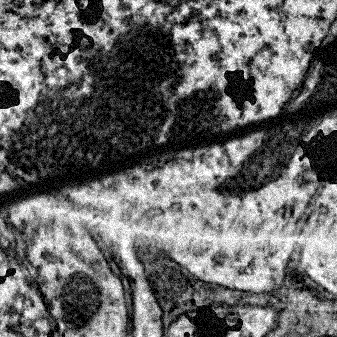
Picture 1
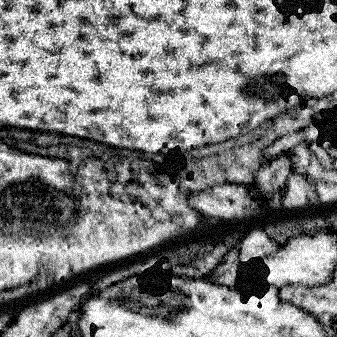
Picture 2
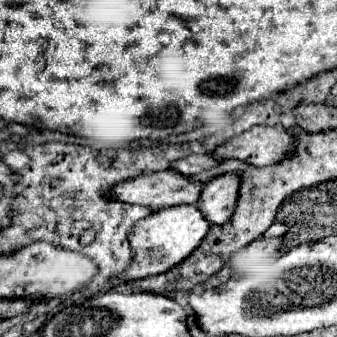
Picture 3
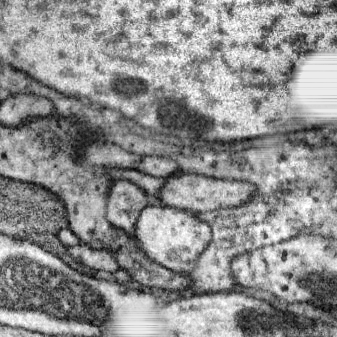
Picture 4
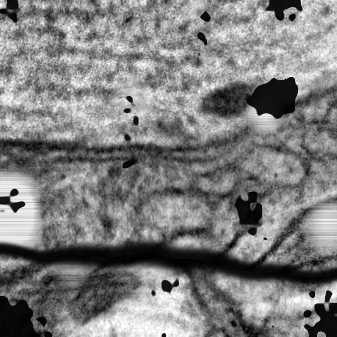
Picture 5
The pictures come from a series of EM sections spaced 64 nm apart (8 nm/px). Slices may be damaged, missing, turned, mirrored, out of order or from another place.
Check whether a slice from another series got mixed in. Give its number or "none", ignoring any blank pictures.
1

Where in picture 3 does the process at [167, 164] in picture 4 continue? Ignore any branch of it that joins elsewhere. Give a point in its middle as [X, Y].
[192, 165]

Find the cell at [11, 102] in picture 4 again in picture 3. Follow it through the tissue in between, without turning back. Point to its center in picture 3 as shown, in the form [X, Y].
[314, 118]

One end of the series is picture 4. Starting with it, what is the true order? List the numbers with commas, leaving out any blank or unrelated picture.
4, 3, 5, 2

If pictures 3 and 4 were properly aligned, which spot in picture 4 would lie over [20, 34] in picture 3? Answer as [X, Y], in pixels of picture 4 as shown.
[316, 34]

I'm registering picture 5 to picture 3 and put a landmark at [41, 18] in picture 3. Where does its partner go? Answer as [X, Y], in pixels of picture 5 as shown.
[41, 30]

